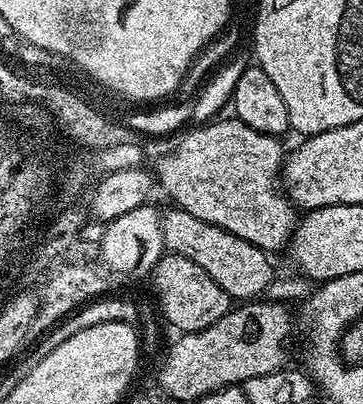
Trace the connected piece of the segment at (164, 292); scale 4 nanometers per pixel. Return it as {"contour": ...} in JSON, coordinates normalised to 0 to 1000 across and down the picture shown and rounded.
{"contour":[[[471,629],[444,634],[441,646],[413,676],[413,691],[419,691],[419,713],[430,720],[424,743],[435,755],[438,780],[460,800],[466,792],[488,812],[482,817],[488,824],[504,827],[556,817],[567,807],[601,797],[601,787],[612,787],[634,767],[634,738],[623,728],[623,718],[612,718],[601,708],[601,698],[590,698],[590,688],[579,688],[579,678],[567,678],[567,668],[556,668],[556,658],[545,658],[545,649],[523,649],[523,639]]]}

